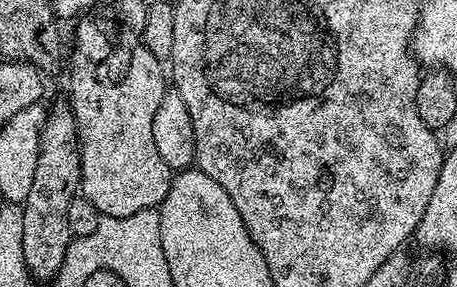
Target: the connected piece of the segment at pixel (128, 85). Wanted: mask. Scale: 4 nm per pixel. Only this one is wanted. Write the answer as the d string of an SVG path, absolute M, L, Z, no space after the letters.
M142 45L133 49L128 67L119 81L105 85L104 91L96 87L96 83L80 83L80 75L69 72L68 95L72 112L75 113L76 127L81 136L84 136L80 148L80 191L90 205L101 216L113 219L114 217L134 217L151 207L159 208L161 201L170 193L172 184L172 170L158 157L158 149L154 146L154 113L158 113L158 105L168 92L168 75L163 62L154 57Z

